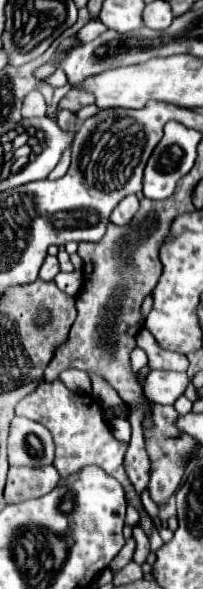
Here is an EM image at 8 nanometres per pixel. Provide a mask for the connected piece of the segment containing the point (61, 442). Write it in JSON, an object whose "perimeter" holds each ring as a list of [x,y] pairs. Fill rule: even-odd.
{"perimeter":[[[42,380],[34,392],[24,396],[16,404],[16,416],[36,420],[50,430],[54,444],[56,444],[56,456],[52,464],[60,472],[62,478],[68,478],[80,472],[88,464],[98,464],[102,470],[106,470],[110,476],[114,476],[124,486],[126,500],[136,510],[144,508],[134,484],[130,482],[124,470],[124,454],[126,454],[128,444],[114,438],[114,434],[110,432],[110,424],[104,418],[104,410],[100,408],[100,402],[96,402],[92,396],[72,392],[60,380],[54,380],[54,382]]]}

